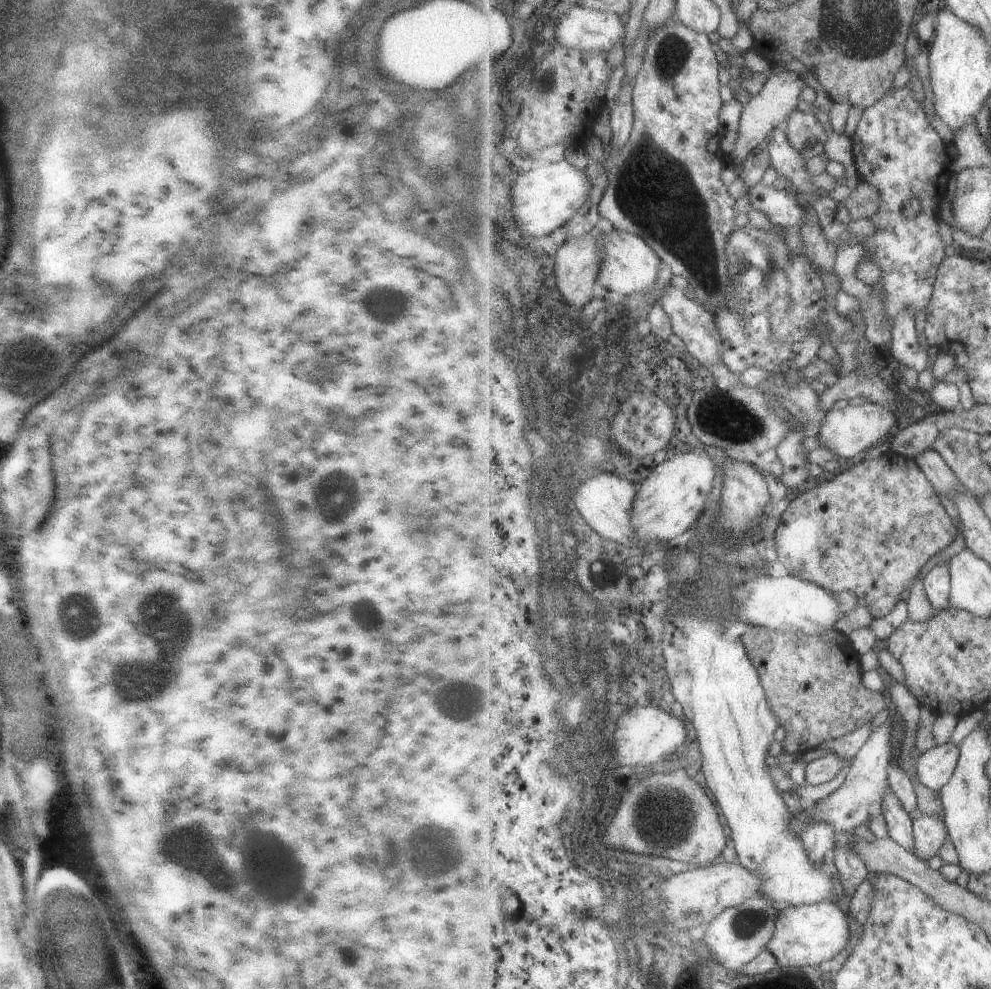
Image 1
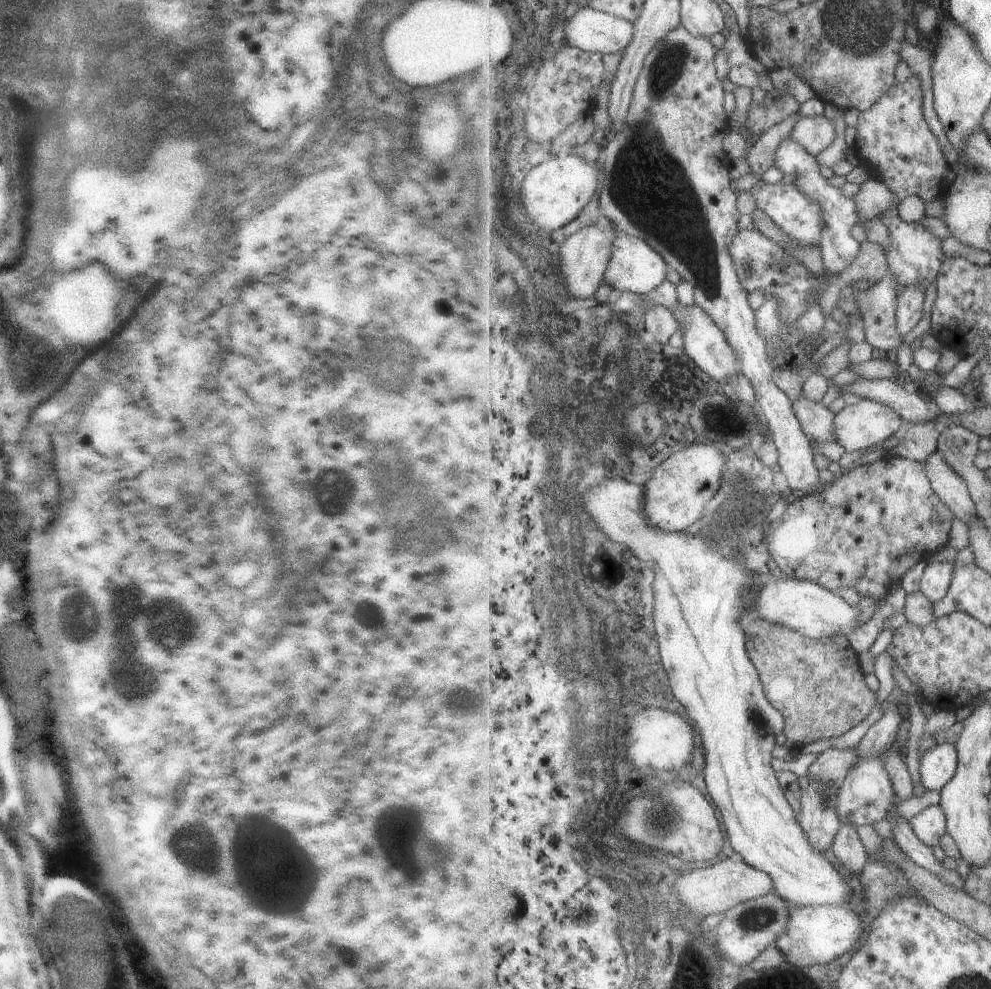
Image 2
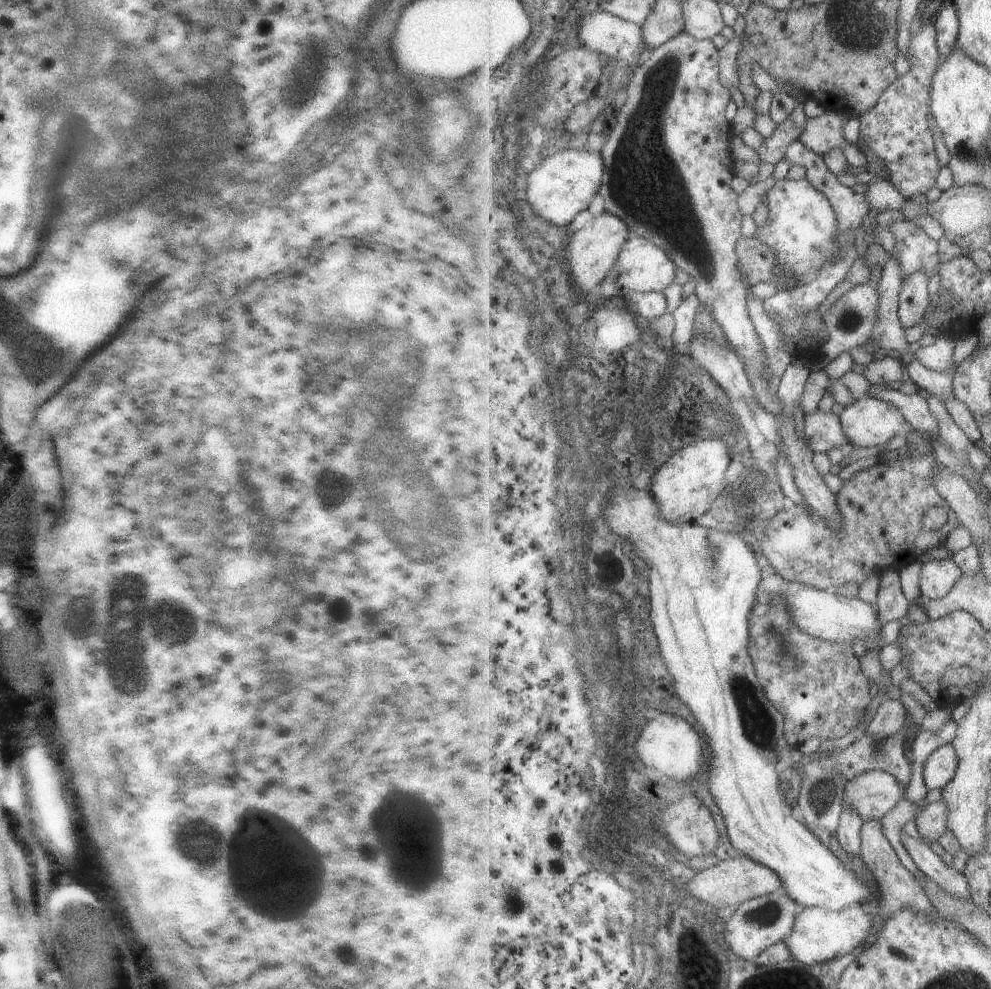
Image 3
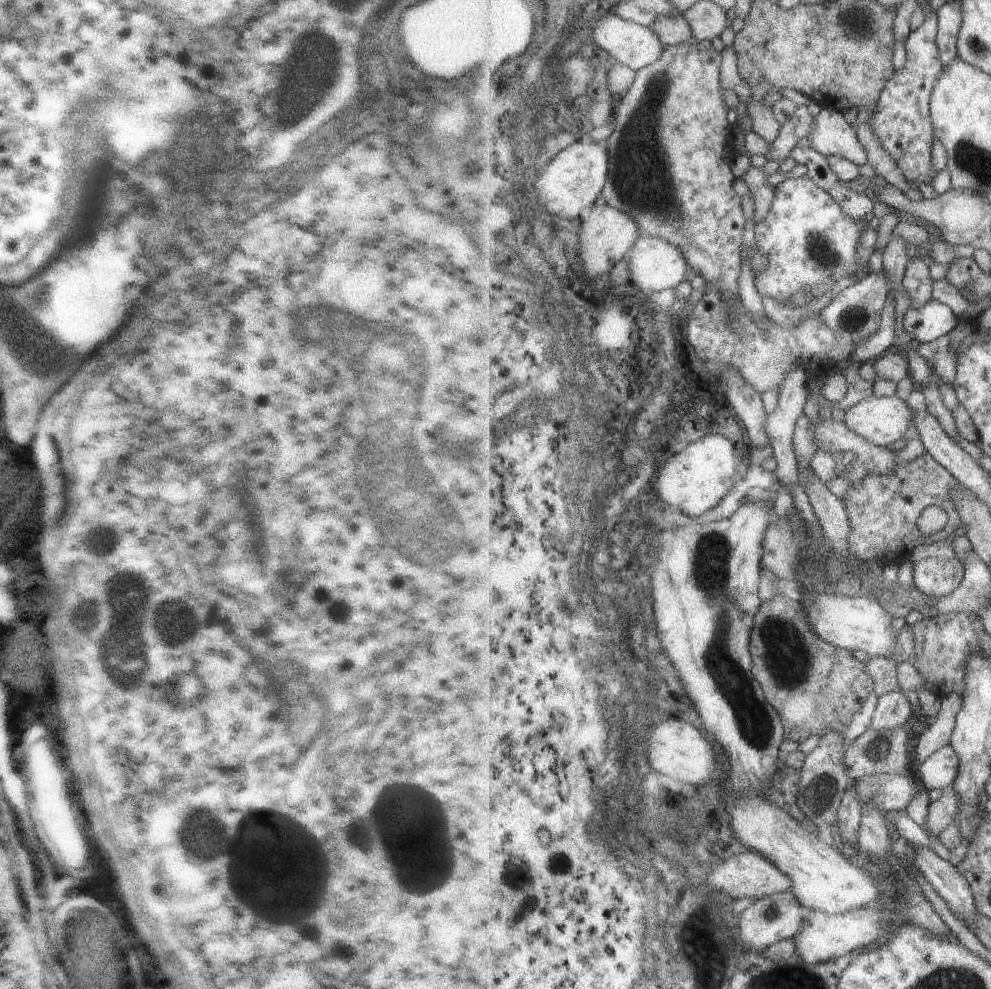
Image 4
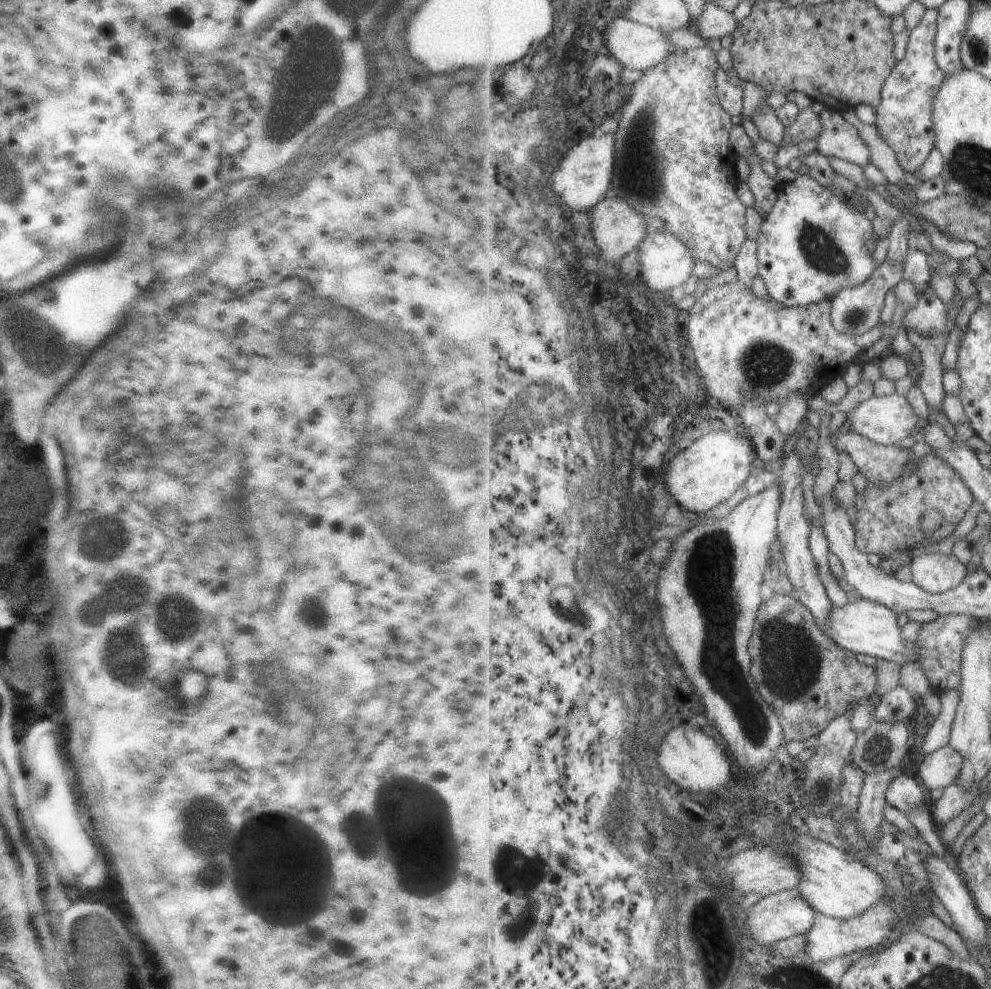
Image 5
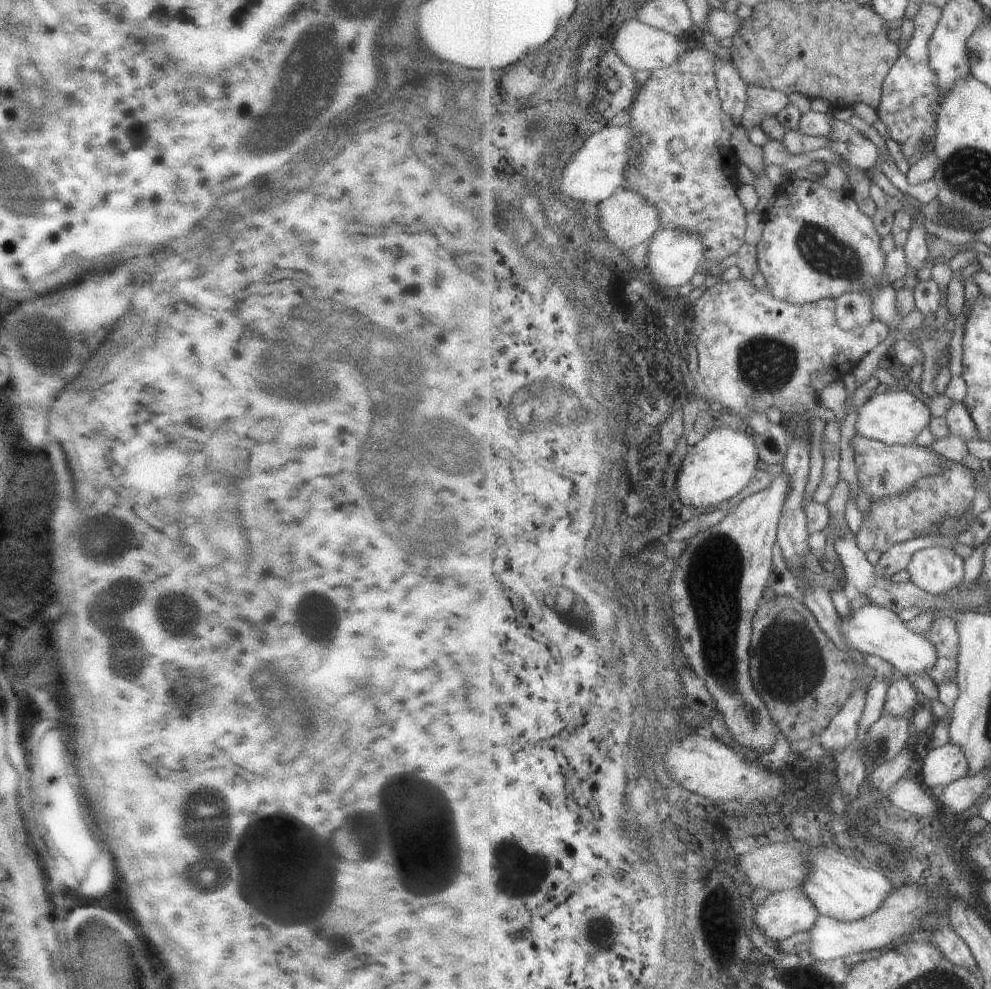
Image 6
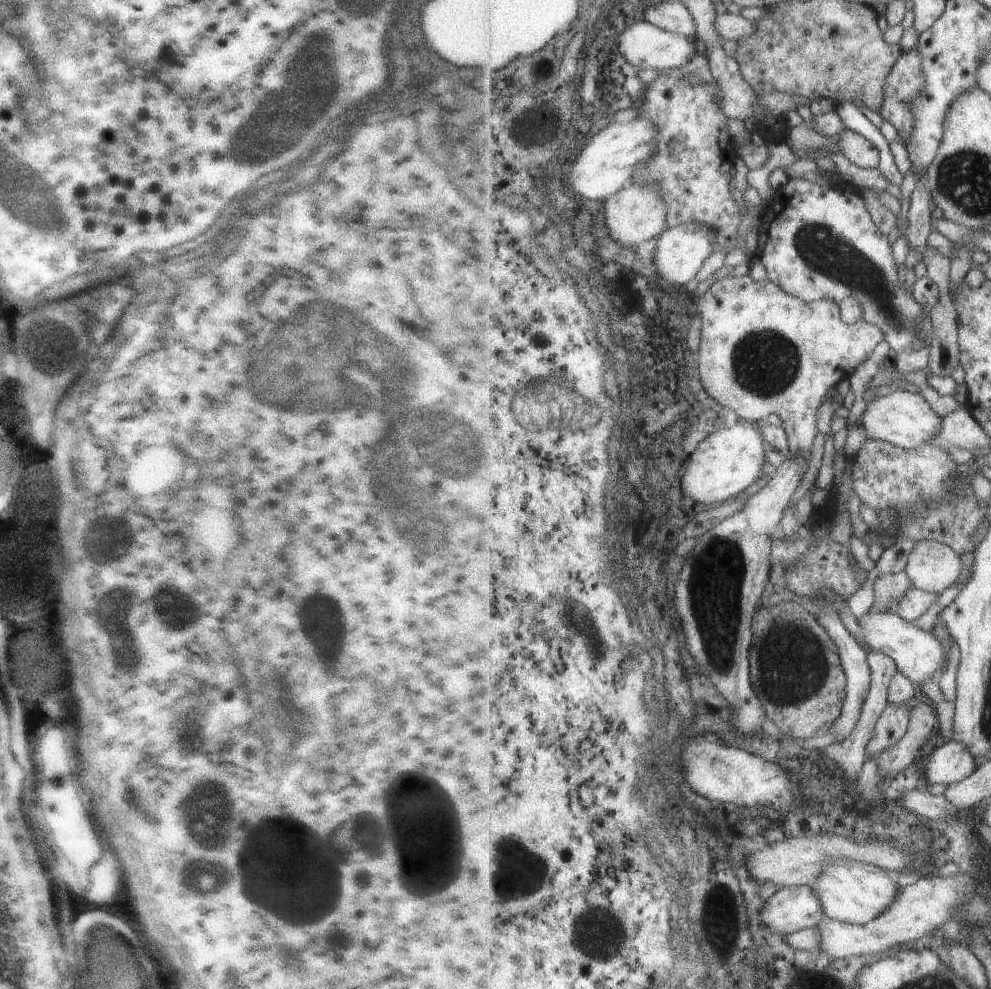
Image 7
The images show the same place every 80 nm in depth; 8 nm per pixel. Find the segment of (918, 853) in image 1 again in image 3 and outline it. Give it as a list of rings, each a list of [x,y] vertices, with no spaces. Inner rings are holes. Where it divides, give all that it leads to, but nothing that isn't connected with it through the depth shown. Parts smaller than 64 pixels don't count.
[[[941,799],[928,804],[918,812],[915,824],[918,834],[925,842],[939,840],[949,828],[949,807],[947,803]]]

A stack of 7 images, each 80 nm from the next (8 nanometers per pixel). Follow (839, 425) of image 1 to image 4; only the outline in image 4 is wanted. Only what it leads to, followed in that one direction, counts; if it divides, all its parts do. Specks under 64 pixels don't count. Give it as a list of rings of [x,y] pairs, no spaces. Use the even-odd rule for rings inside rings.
[[[896,394],[865,398],[844,414],[843,422],[871,444],[886,447],[902,439],[911,426],[913,410]]]

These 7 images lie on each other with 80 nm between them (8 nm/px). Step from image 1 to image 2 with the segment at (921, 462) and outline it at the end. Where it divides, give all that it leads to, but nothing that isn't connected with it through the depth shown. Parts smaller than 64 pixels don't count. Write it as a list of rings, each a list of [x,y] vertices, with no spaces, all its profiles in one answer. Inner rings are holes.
[[[937,451],[926,459],[929,480],[933,490],[949,508],[968,524],[968,518],[975,515],[975,501],[971,498],[967,483]]]

